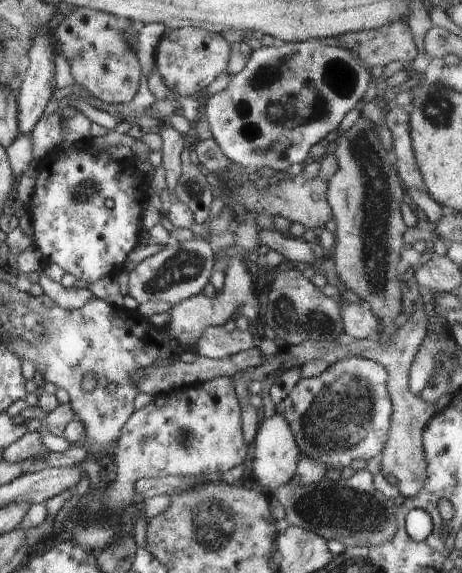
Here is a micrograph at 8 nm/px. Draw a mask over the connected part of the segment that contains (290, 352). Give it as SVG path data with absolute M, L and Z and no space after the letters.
M427 301L427 307L415 311L409 316L403 327L400 327L391 335L391 339L387 343L383 343L383 339L378 335L369 335L361 341L354 340L351 345L343 346L338 341L331 342L329 345L321 344L315 340L304 340L295 346L285 346L277 354L281 359L295 359L301 363L321 359L330 355L334 360L361 356L369 358L385 367L388 374L388 391L393 405L393 415L391 415L391 425L389 425L389 433L387 433L387 441L385 447L381 451L381 475L393 475L397 479L397 487L400 496L403 498L415 498L425 485L426 464L423 456L422 434L426 429L429 419L435 414L435 404L427 404L418 396L413 395L409 391L408 378L409 371L415 358L416 352L419 350L420 344L429 331L429 315L431 308Z

